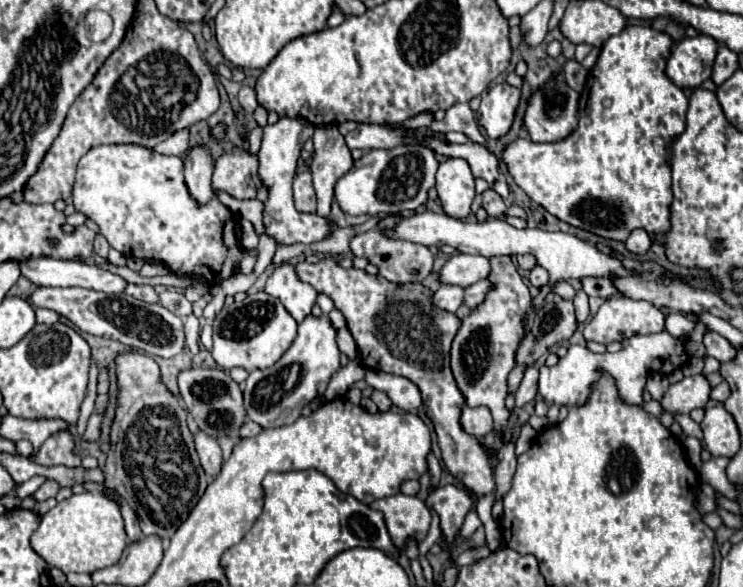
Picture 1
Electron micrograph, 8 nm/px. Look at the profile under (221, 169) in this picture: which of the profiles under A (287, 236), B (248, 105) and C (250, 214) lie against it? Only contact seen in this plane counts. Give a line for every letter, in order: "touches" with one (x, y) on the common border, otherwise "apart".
A: touches (257, 170)
B: apart
C: touches (232, 195)

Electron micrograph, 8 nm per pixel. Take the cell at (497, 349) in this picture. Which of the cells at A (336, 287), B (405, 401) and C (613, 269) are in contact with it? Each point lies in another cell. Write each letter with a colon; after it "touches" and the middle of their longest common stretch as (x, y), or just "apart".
A: touches (450, 366)
B: apart
C: touches (499, 255)

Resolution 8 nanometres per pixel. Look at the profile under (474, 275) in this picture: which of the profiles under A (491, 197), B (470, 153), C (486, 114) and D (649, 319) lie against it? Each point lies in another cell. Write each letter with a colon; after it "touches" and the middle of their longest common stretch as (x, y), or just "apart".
A: apart
B: apart
C: apart
D: apart

